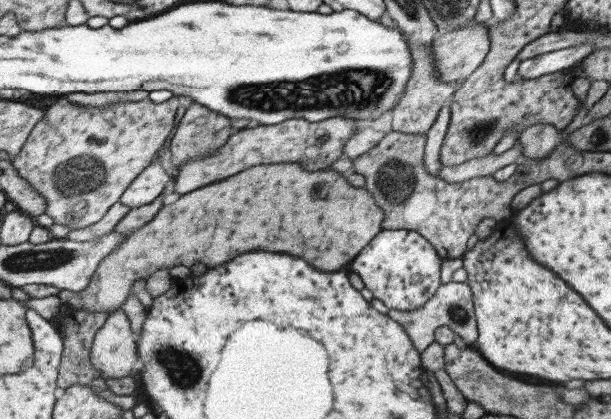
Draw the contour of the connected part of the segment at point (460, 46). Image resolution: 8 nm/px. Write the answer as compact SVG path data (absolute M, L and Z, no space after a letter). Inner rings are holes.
M471 20L433 40L435 70L443 82L462 84L490 51L489 23Z

